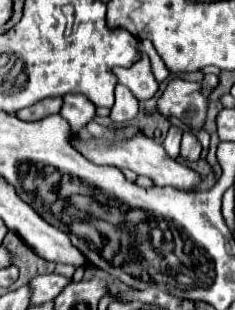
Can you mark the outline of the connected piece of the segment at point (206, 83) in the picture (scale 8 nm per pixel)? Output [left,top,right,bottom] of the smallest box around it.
[156,74,218,128]

